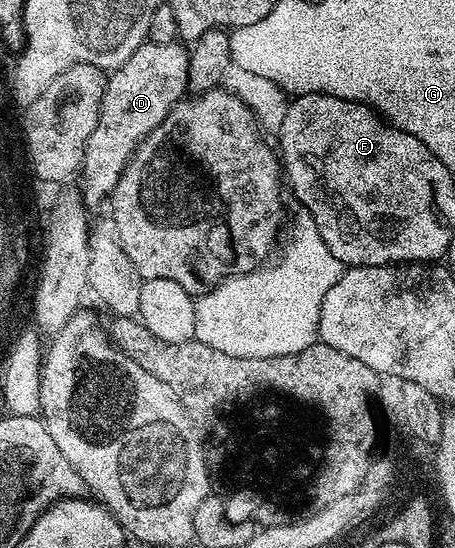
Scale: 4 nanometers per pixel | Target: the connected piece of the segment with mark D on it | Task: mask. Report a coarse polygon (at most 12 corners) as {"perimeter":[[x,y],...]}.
{"perimeter":[[144,43],[105,81],[79,169],[112,197],[186,95],[190,49]]}

